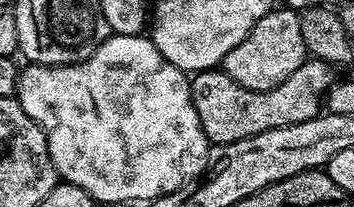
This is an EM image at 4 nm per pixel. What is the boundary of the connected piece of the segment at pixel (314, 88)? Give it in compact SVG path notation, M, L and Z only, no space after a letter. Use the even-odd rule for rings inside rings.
M309 59L302 63L302 67L298 67L298 71L294 71L294 75L290 75L290 79L286 79L286 83L282 83L270 91L250 91L246 87L234 83L234 79L230 79L230 75L226 75L223 68L201 69L190 81L194 111L198 111L202 131L212 145L225 145L234 143L238 139L250 139L262 131L270 131L294 123L306 123L310 119L321 116L328 90L334 84L332 72L334 72L332 65L324 61Z

